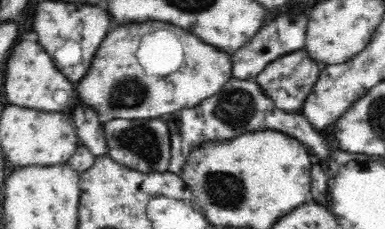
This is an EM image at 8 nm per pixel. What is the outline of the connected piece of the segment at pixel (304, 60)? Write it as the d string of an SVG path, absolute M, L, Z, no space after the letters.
M303 49L275 59L257 75L255 80L265 90L265 94L273 99L277 108L286 112L301 112L307 101L307 95L313 91L319 79L320 69L320 63Z

